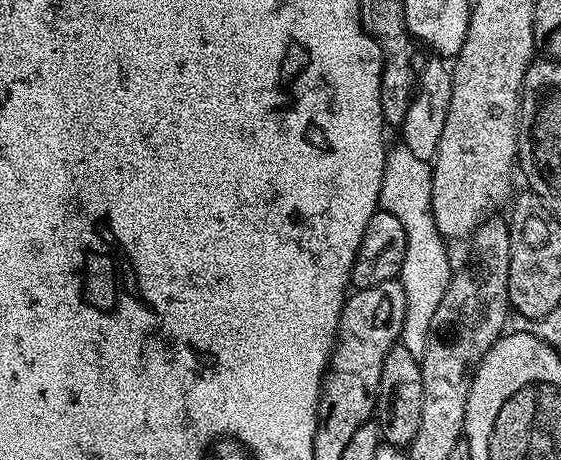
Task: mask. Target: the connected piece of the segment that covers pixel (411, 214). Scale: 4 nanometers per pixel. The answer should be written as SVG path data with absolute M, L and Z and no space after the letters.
M401 144L395 145L386 156L384 180L378 197L381 209L392 212L406 233L406 255L402 265L400 281L406 293L406 319L402 325L400 344L412 352L412 358L421 361L428 348L428 336L432 330L432 316L452 277L450 254L446 251L447 239L436 228L432 212L432 176L434 171L430 162L419 160L415 154Z

